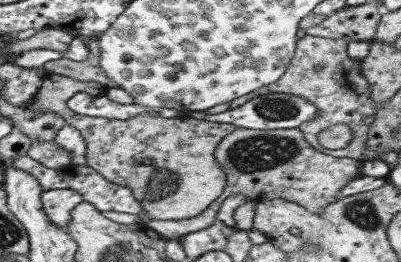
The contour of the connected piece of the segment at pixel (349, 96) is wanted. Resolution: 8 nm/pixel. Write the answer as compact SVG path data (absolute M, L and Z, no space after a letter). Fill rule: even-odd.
M305 35L297 40L295 55L287 66L286 72L277 82L262 86L264 94L284 93L307 100L317 108L317 115L299 128L312 148L338 157L348 156L359 161L364 160L367 131L373 121L375 102L370 98L370 84L361 73L362 58L351 59L347 52L346 38L320 38ZM332 124L347 124L353 133L353 139L343 149L325 149L318 143L318 133Z

